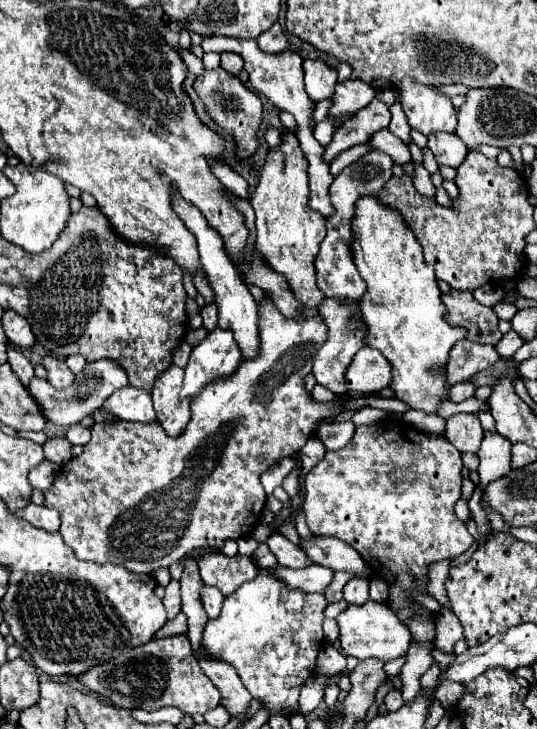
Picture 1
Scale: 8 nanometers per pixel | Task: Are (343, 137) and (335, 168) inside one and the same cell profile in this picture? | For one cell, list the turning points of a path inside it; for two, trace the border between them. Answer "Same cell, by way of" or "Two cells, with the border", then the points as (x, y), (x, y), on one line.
Two cells, with the border (329, 164), (340, 153), (343, 153), (344, 151), (347, 151), (348, 149), (355, 147), (356, 145), (367, 144)

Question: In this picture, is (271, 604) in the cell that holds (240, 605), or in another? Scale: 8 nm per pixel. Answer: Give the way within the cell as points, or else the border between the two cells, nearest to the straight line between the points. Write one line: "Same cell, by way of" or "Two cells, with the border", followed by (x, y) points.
Same cell, by way of (254, 614)

